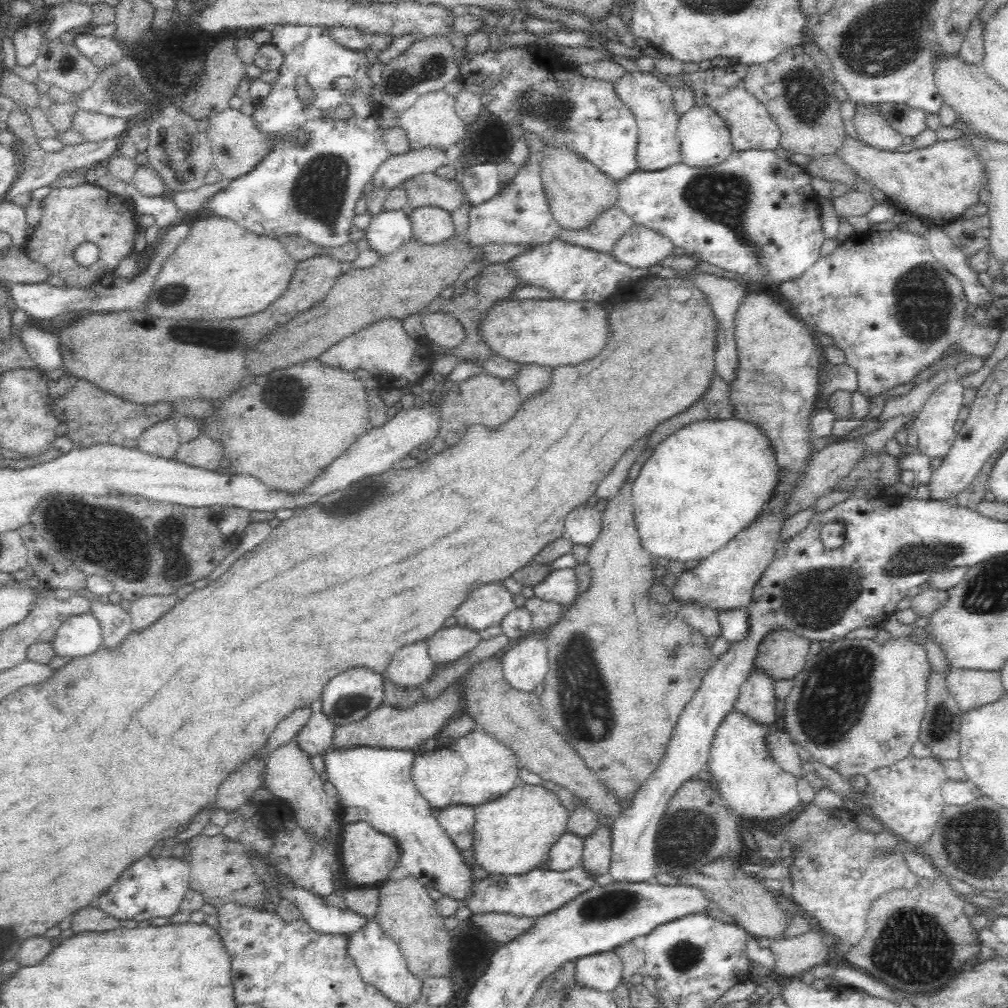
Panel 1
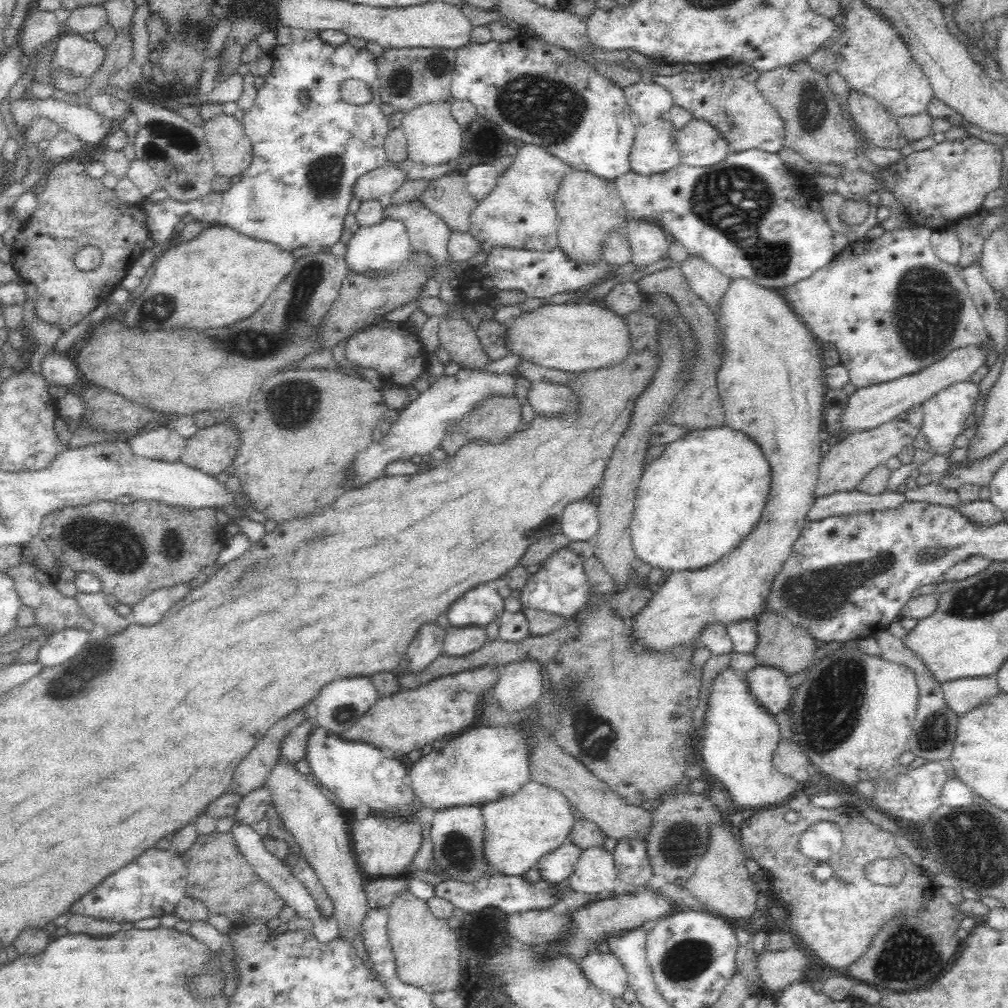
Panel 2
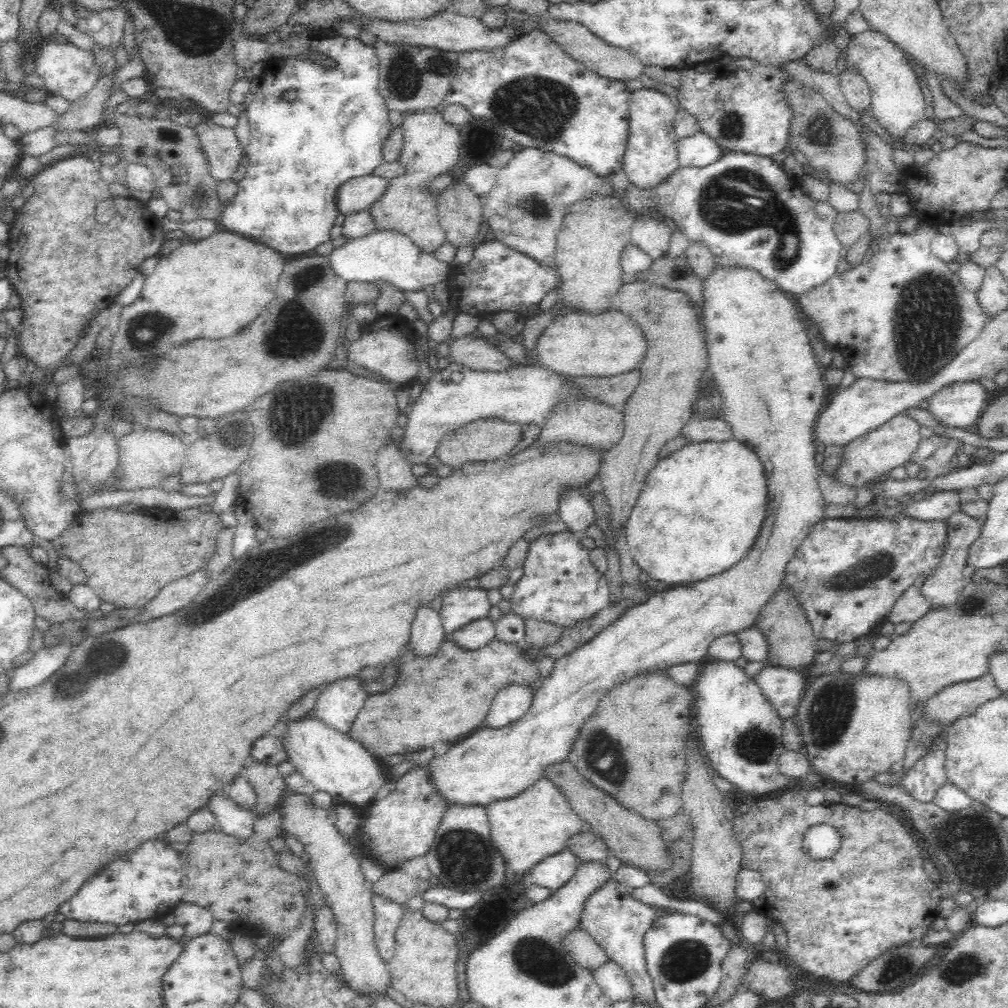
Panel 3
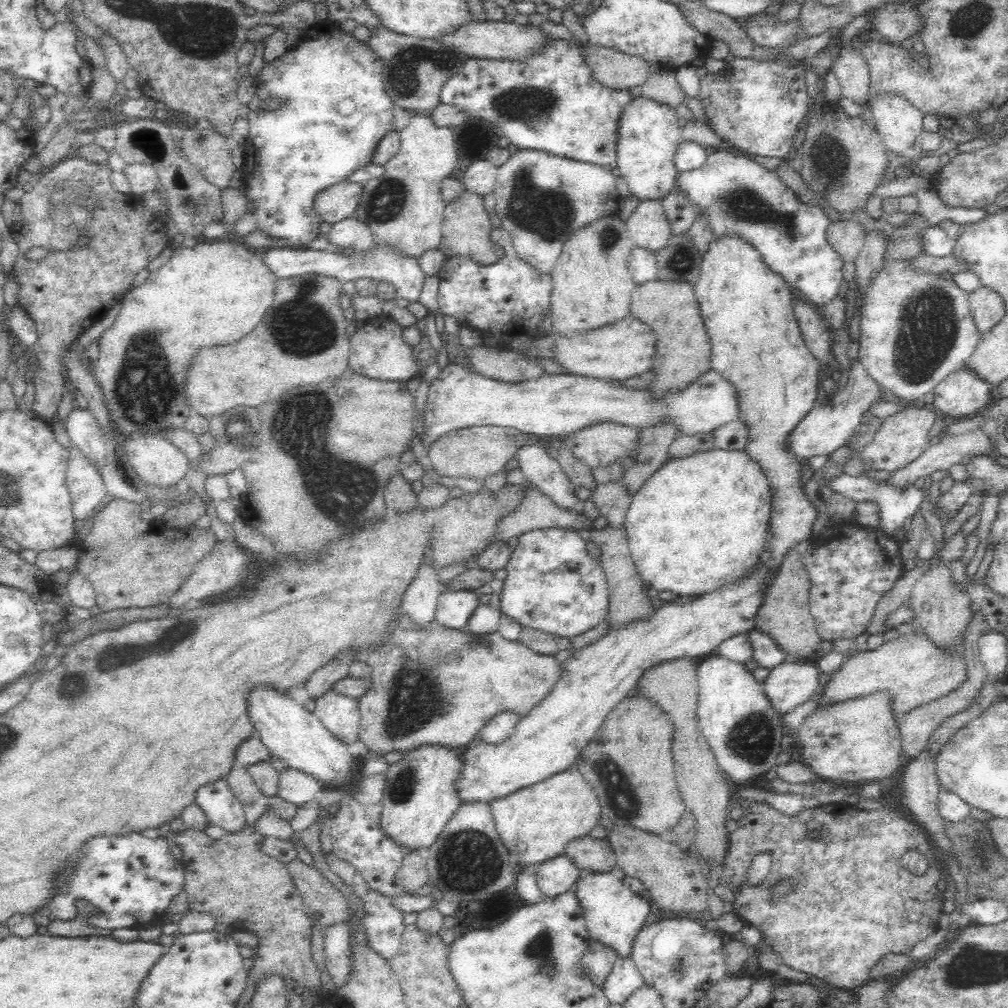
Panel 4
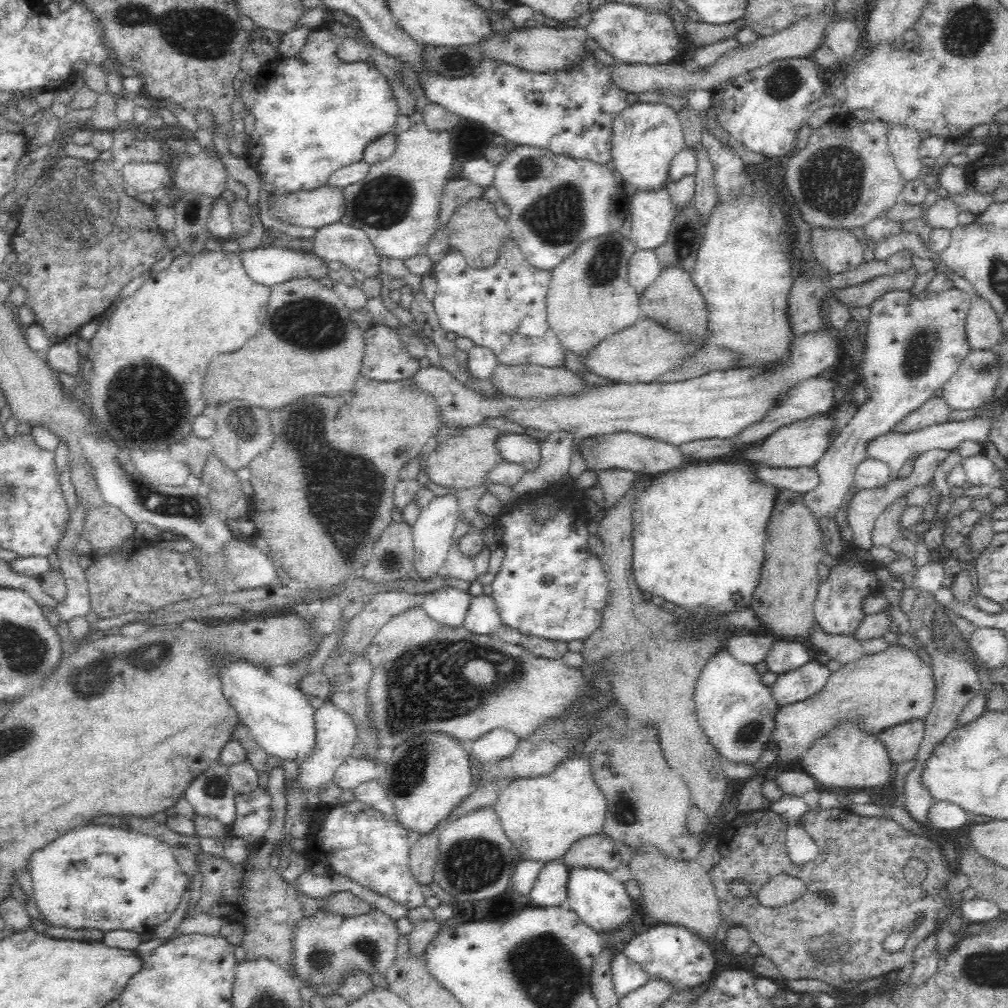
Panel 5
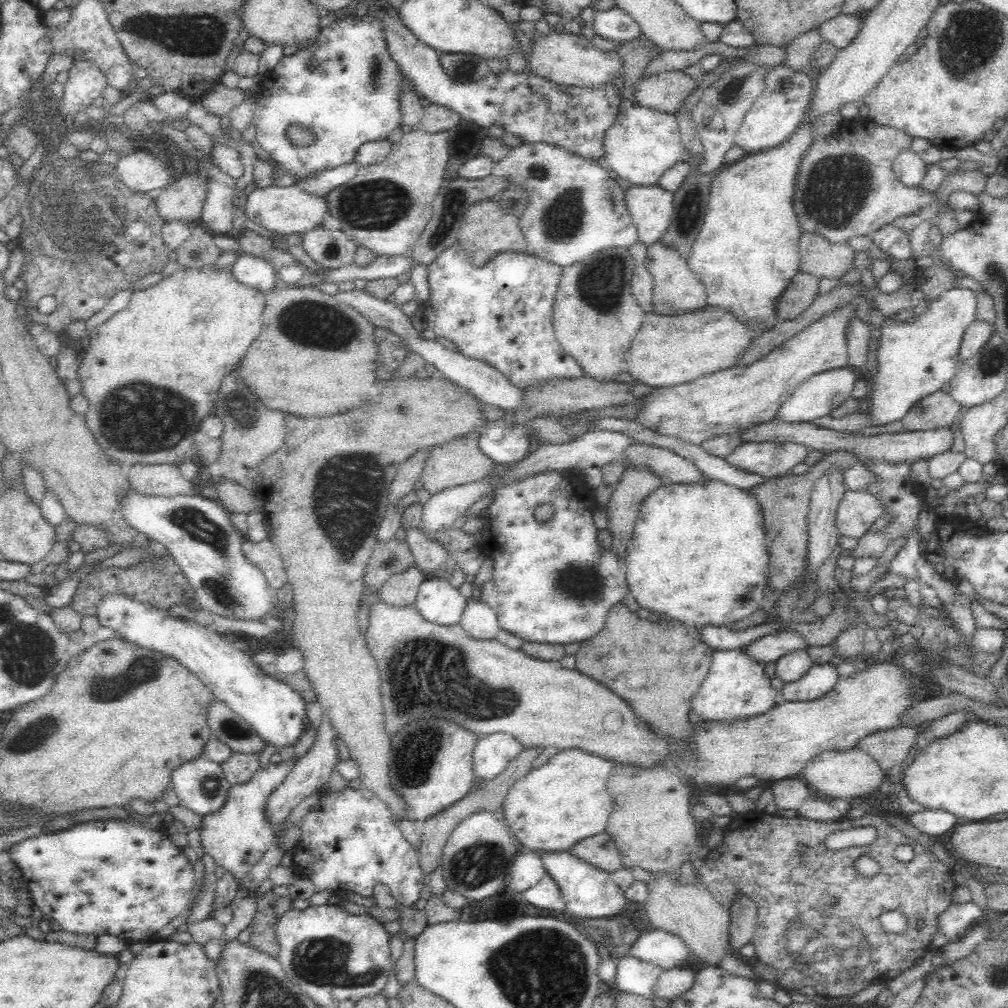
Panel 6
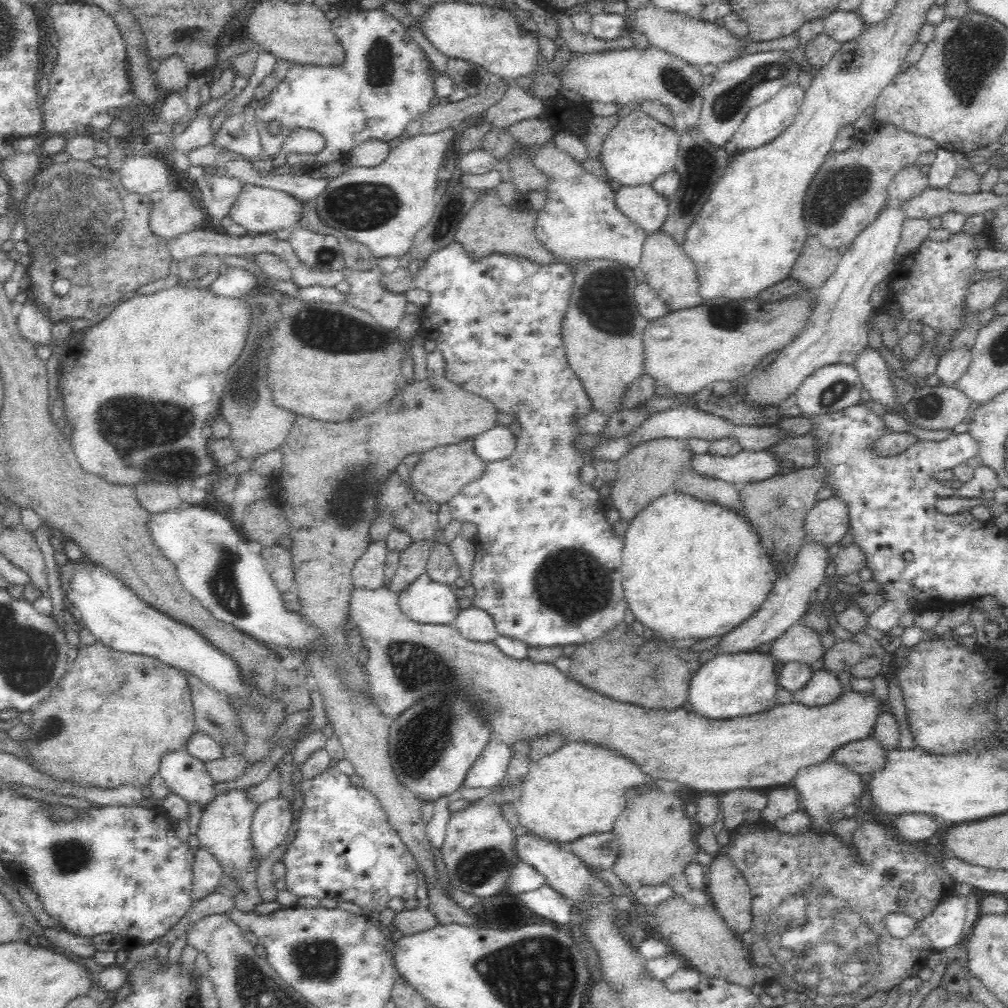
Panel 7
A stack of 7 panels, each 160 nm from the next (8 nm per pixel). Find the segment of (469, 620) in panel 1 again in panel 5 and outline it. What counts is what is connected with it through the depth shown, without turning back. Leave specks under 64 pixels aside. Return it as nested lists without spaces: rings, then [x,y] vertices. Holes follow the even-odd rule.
[[[444,586],[430,592],[422,608],[436,622],[457,628],[463,626],[470,602],[471,596],[467,591]]]

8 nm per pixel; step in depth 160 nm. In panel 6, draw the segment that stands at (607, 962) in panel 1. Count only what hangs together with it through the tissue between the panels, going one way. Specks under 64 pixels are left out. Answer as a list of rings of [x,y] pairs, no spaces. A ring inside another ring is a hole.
[[[629,954],[619,957],[616,964],[616,976],[611,983],[614,990],[626,994],[652,997],[651,990],[662,970]]]

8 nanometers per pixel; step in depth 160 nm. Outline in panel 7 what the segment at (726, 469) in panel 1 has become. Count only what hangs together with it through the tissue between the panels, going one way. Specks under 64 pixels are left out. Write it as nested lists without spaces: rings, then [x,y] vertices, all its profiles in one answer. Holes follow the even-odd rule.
[[[669,490],[656,500],[646,505],[642,512],[630,522],[624,537],[624,548],[621,556],[621,570],[623,574],[624,596],[627,607],[632,610],[638,620],[647,630],[651,632],[662,632],[672,636],[672,639],[685,639],[688,637],[700,637],[701,639],[724,635],[735,629],[743,620],[746,620],[753,612],[756,612],[769,595],[774,581],[778,577],[774,562],[769,556],[767,548],[762,545],[760,534],[746,516],[745,509],[727,508],[718,505],[717,502],[706,502],[694,496],[684,494],[678,490]]]

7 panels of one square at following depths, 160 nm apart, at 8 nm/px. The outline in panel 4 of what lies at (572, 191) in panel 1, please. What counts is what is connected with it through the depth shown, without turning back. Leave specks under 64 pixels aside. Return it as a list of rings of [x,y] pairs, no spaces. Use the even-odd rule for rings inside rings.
[[[619,213],[602,216],[590,224],[572,230],[556,267],[551,272],[553,290],[549,314],[553,333],[596,329],[628,316],[636,284],[627,269],[627,260],[635,245]]]

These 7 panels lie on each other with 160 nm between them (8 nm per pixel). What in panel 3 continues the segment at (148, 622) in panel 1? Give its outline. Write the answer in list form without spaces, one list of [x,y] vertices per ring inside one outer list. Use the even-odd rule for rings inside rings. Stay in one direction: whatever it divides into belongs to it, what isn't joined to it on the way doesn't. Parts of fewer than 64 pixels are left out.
[[[200,569],[192,575],[169,582],[140,609],[141,618],[144,621],[156,620],[184,608],[194,600],[208,580],[205,570]]]

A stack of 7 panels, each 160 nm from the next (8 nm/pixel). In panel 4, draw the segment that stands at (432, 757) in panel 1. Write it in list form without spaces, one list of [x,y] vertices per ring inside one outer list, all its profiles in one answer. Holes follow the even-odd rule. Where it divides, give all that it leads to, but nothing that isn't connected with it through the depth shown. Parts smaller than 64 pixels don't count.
[[[727,237],[720,243],[713,240],[710,251],[703,256],[700,279],[693,290],[703,325],[712,344],[711,369],[727,380],[734,389],[738,409],[737,419],[747,430],[743,449],[750,458],[761,465],[769,480],[772,508],[767,528],[768,536],[759,560],[741,577],[718,585],[718,588],[710,592],[671,597],[662,606],[654,607],[646,616],[609,629],[604,636],[600,636],[588,646],[578,650],[572,649],[572,654],[560,662],[558,680],[555,680],[546,693],[546,698],[542,698],[540,704],[530,708],[526,716],[521,716],[518,725],[506,740],[493,744],[477,739],[459,750],[462,768],[454,782],[454,788],[461,802],[489,803],[540,783],[554,774],[567,770],[568,767],[573,767],[579,752],[594,738],[608,712],[618,704],[618,701],[626,698],[644,672],[664,662],[674,662],[680,658],[698,660],[702,656],[708,656],[723,640],[754,629],[758,609],[764,604],[764,598],[770,586],[774,584],[778,568],[784,562],[786,554],[789,554],[792,548],[800,547],[807,542],[811,538],[810,534],[818,515],[824,517],[804,491],[802,484],[804,459],[800,459],[798,453],[790,447],[792,430],[797,428],[802,418],[817,405],[816,398],[822,383],[818,381],[818,370],[821,370],[819,363],[809,352],[794,314],[795,293],[788,288],[780,275],[770,271],[762,263],[760,255],[750,245],[734,237],[732,239]]]

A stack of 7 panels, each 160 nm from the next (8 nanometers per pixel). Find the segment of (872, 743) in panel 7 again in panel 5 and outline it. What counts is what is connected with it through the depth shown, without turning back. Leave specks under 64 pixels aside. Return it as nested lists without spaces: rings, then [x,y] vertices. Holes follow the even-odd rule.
[[[918,718],[880,732],[879,736],[890,751],[894,763],[900,764],[915,758],[926,733],[925,727],[925,718]]]

